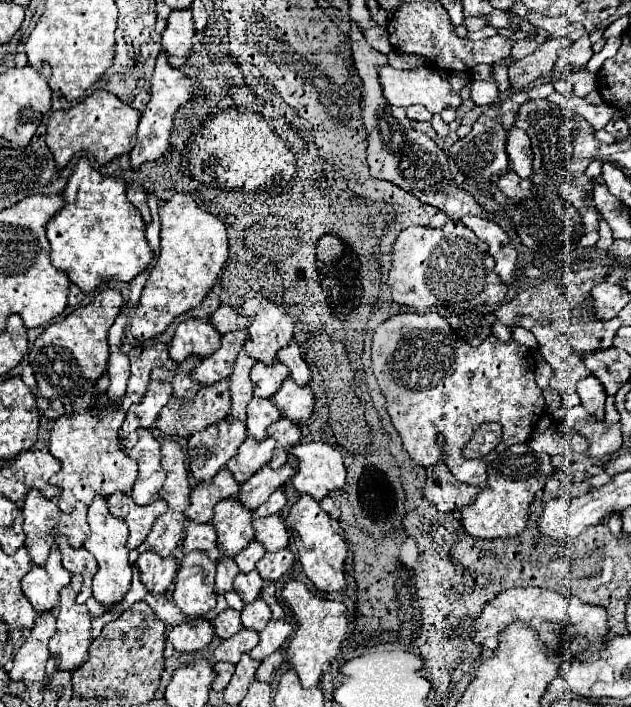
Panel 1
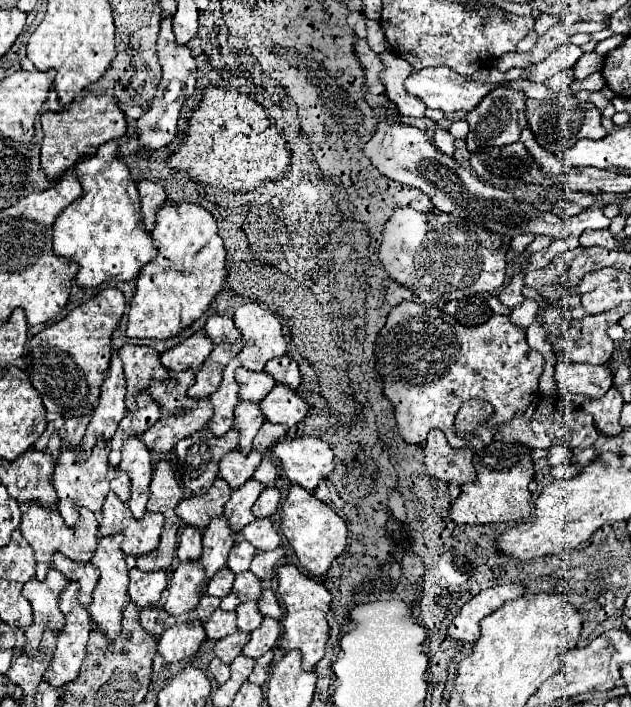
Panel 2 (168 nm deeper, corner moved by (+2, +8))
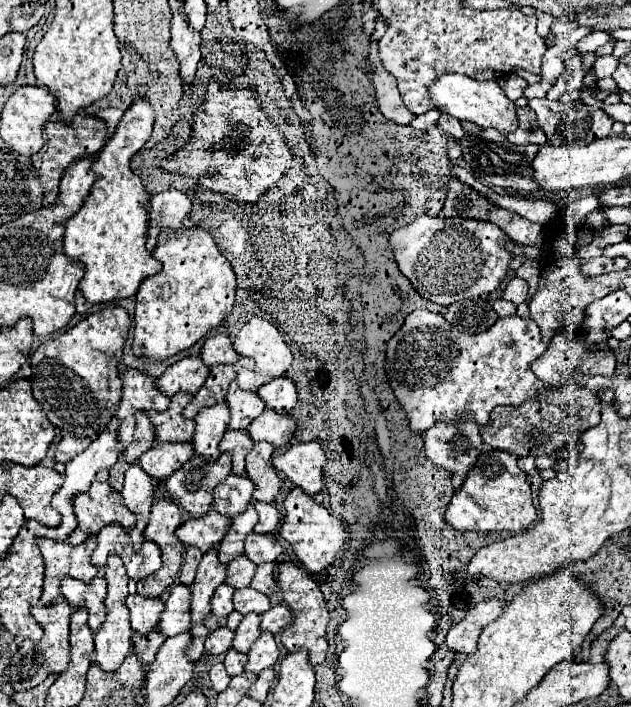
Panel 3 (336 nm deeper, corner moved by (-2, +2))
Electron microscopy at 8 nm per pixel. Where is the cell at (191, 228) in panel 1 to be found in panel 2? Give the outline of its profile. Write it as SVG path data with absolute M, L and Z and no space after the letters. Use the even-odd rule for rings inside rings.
M187 202L165 204L157 212L151 236L159 254L147 262L137 276L127 336L167 340L199 320L207 312L211 300L221 292L227 276L225 246L217 234L215 218L207 210Z

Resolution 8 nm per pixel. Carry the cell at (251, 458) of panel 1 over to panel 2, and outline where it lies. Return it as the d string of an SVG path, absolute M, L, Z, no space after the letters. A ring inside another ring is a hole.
M231 450L219 462L219 478L225 480L231 490L237 490L247 480L251 480L259 462L261 462L261 454L257 450L251 450L247 456L241 454L239 450Z

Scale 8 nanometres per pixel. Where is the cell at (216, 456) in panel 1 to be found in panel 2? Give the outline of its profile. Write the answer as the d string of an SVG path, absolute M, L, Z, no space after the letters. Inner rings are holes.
M207 428L181 440L175 446L175 460L183 488L189 494L207 492L217 478L221 458L237 448L237 440L239 434L235 430L217 438Z

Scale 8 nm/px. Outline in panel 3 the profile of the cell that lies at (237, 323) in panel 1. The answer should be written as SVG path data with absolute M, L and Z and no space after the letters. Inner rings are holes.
M213 334L205 340L203 350L201 350L201 358L207 366L215 366L215 364L233 364L239 360L239 354L233 348L233 342L227 334Z

